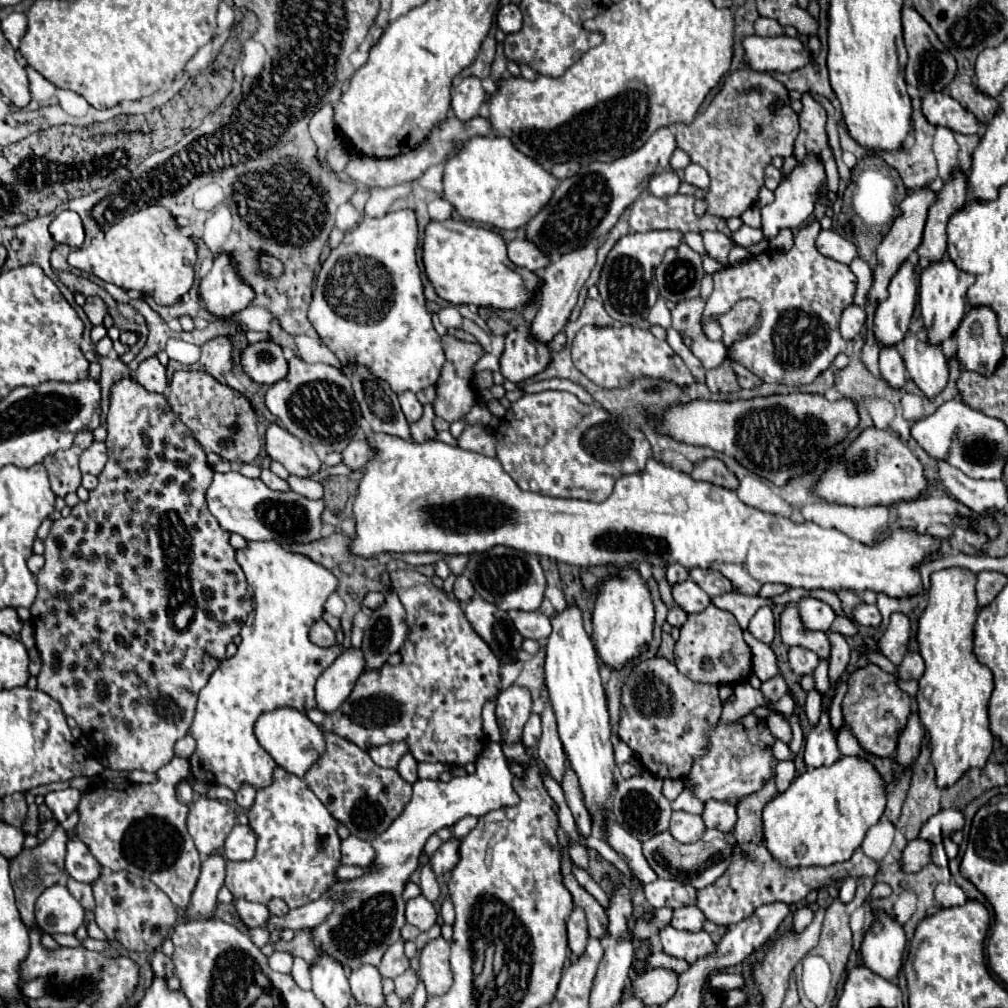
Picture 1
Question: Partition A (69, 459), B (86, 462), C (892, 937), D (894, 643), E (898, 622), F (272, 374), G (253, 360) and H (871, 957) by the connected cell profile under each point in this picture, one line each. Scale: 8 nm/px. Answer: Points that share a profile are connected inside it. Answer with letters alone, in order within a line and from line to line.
A
B
C H
D E
F G

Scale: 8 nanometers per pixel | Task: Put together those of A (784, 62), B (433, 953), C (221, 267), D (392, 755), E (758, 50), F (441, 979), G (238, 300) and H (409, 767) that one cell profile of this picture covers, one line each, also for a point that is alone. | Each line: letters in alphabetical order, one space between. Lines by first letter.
A E
B F
C G
D
H

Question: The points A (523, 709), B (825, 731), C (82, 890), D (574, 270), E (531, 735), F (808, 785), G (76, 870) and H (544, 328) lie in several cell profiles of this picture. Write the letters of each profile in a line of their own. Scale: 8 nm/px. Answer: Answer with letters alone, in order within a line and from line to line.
A
B
C
D H
E
F
G

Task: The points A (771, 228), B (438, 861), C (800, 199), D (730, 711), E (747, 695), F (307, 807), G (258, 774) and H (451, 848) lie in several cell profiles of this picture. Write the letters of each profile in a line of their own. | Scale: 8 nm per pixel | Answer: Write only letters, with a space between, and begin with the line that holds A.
A C
B H
D E
F
G

